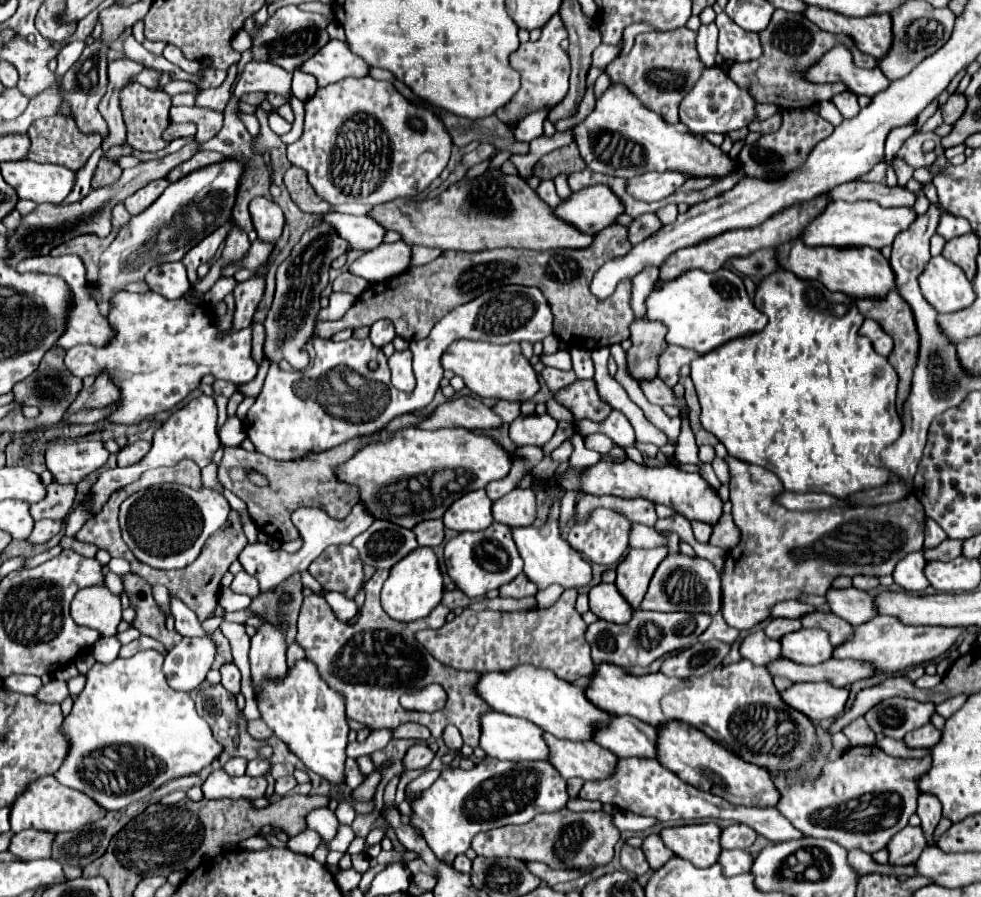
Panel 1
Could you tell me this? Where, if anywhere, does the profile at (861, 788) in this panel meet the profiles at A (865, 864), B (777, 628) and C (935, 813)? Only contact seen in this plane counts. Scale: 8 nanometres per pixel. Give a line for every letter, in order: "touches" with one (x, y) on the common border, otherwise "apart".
A: touches (860, 849)
B: apart
C: touches (916, 803)

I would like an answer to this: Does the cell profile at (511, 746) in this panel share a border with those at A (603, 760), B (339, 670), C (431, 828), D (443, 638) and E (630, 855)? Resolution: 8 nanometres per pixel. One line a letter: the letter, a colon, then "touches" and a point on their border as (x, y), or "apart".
A: touches (547, 745)
B: touches (479, 725)
C: touches (513, 761)
D: apart
E: apart

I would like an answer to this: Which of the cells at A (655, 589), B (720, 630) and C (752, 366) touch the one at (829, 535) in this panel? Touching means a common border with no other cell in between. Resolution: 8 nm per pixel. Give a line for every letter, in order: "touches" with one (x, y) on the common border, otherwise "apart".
A: touches (720, 591)
B: touches (727, 623)
C: touches (760, 466)

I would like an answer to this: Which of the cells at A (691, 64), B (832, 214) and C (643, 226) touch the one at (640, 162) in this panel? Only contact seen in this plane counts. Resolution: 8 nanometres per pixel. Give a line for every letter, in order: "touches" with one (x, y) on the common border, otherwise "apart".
A: touches (643, 103)
B: apart
C: apart

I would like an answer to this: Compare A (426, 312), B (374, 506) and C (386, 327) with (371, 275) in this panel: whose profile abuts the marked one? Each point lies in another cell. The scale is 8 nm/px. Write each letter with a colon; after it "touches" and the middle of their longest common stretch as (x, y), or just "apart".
A: touches (391, 276)
B: apart
C: apart

